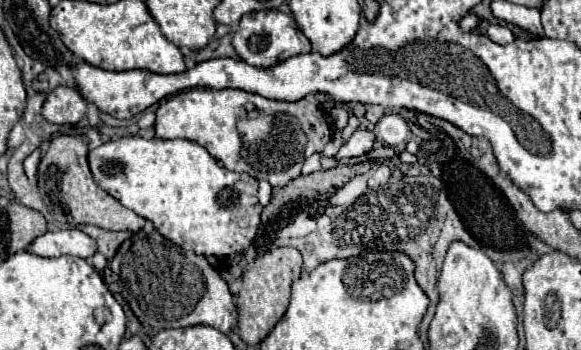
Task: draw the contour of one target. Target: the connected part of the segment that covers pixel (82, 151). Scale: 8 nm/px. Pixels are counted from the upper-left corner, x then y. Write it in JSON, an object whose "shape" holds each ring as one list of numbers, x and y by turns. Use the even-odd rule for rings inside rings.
{"shape":[[57,135,49,149,43,153,39,171,37,171,37,187,41,193,41,199,45,205,53,211,53,205,59,205,67,217,67,223,71,227,87,223,87,225,97,225,107,231,131,231,137,233,143,229,145,219,133,213,131,209,123,207,117,199,113,199,107,191,103,191,95,181,89,171,87,163,87,143,71,137,71,135]]}

